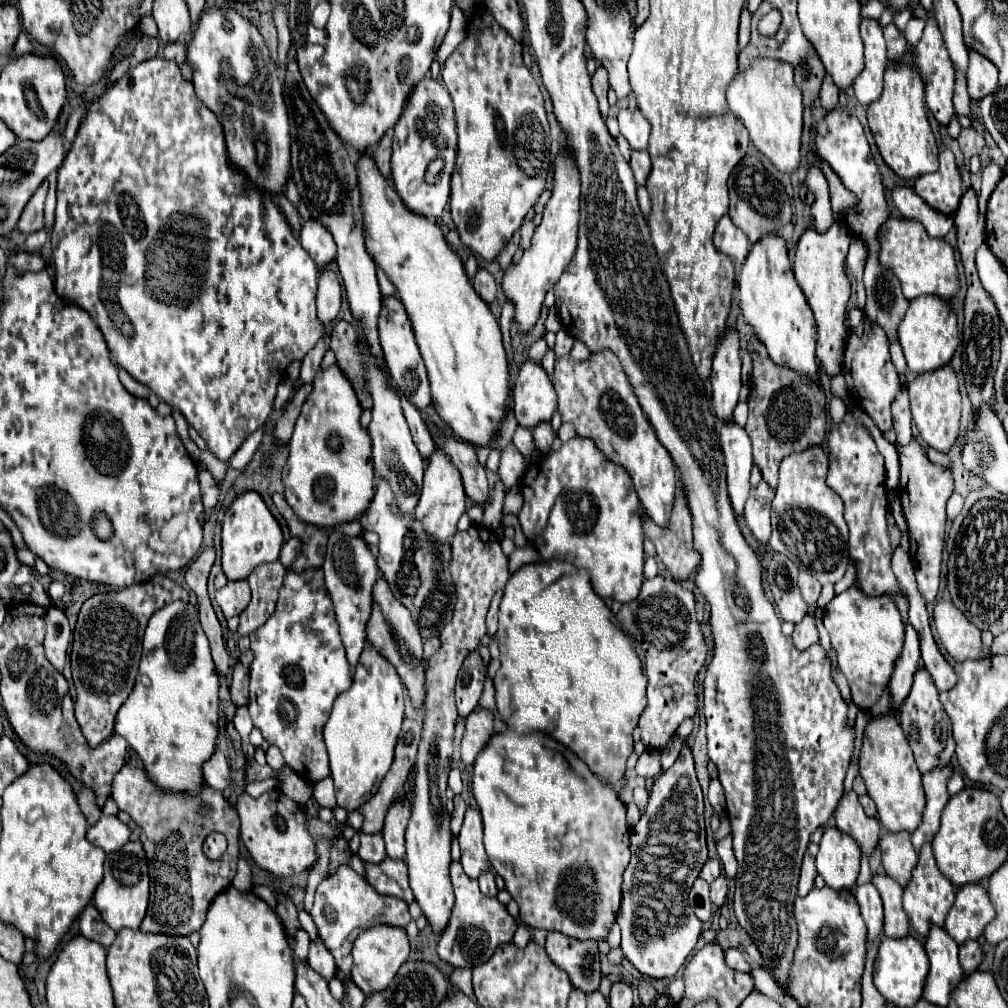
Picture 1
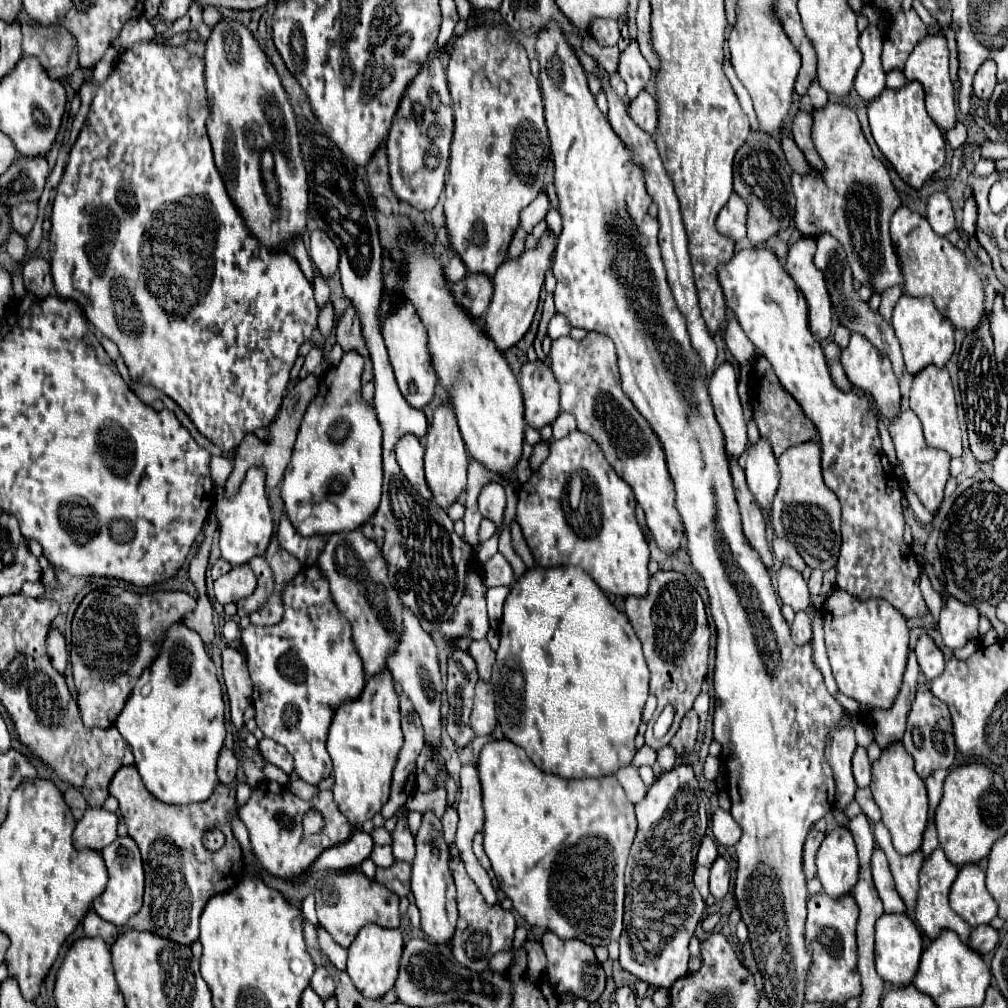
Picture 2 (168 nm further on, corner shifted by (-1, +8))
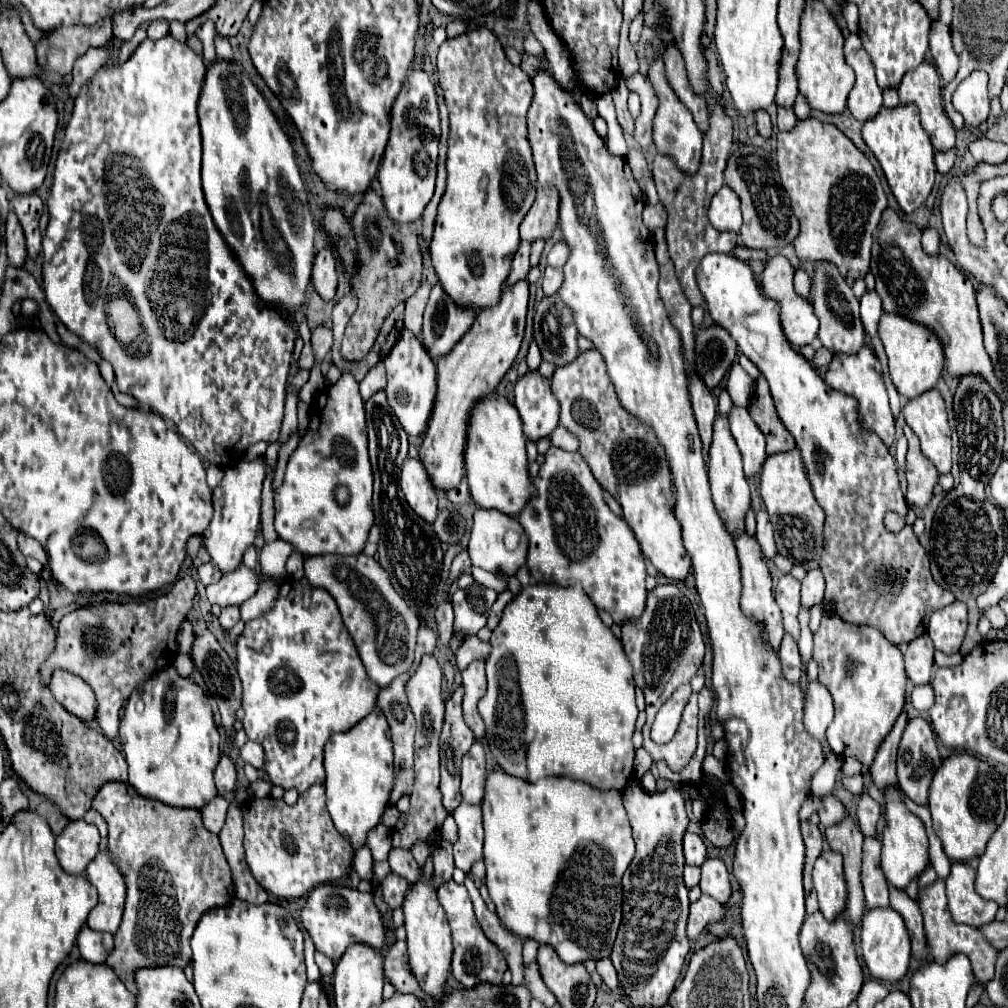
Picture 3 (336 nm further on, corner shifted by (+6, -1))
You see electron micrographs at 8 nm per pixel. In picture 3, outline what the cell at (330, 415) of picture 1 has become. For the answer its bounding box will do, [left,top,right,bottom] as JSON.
[274,374,374,556]

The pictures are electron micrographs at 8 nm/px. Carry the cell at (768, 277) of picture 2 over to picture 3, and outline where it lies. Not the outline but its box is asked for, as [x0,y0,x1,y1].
[698,254,956,644]

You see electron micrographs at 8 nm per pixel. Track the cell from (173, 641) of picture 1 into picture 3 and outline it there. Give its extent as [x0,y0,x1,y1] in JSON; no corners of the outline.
[118,666,220,808]

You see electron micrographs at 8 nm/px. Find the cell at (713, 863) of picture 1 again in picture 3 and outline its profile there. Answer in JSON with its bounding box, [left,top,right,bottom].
[684,832,706,866]

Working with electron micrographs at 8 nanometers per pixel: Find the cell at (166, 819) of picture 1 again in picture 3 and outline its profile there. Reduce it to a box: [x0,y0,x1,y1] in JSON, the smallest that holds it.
[92,782,234,992]

